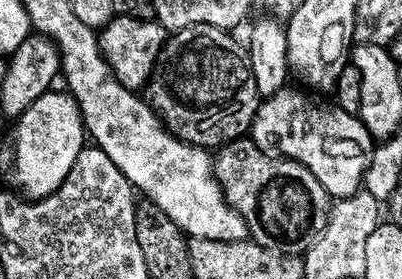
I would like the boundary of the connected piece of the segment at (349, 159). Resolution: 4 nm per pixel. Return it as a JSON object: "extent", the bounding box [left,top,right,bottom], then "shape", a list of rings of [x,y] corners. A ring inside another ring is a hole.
{"extent":[250,87,373,197],"shape":[[[281,87],[262,101],[251,120],[250,135],[259,138],[257,146],[263,152],[277,153],[283,148],[280,156],[306,166],[313,178],[321,182],[328,197],[355,195],[364,183],[368,156],[373,149],[373,137],[368,134],[367,127],[356,113],[341,110],[334,102],[322,104],[321,101],[314,100],[319,99],[314,95],[295,88]],[[275,132],[279,132],[279,146],[274,151],[272,145],[275,144]]]}

